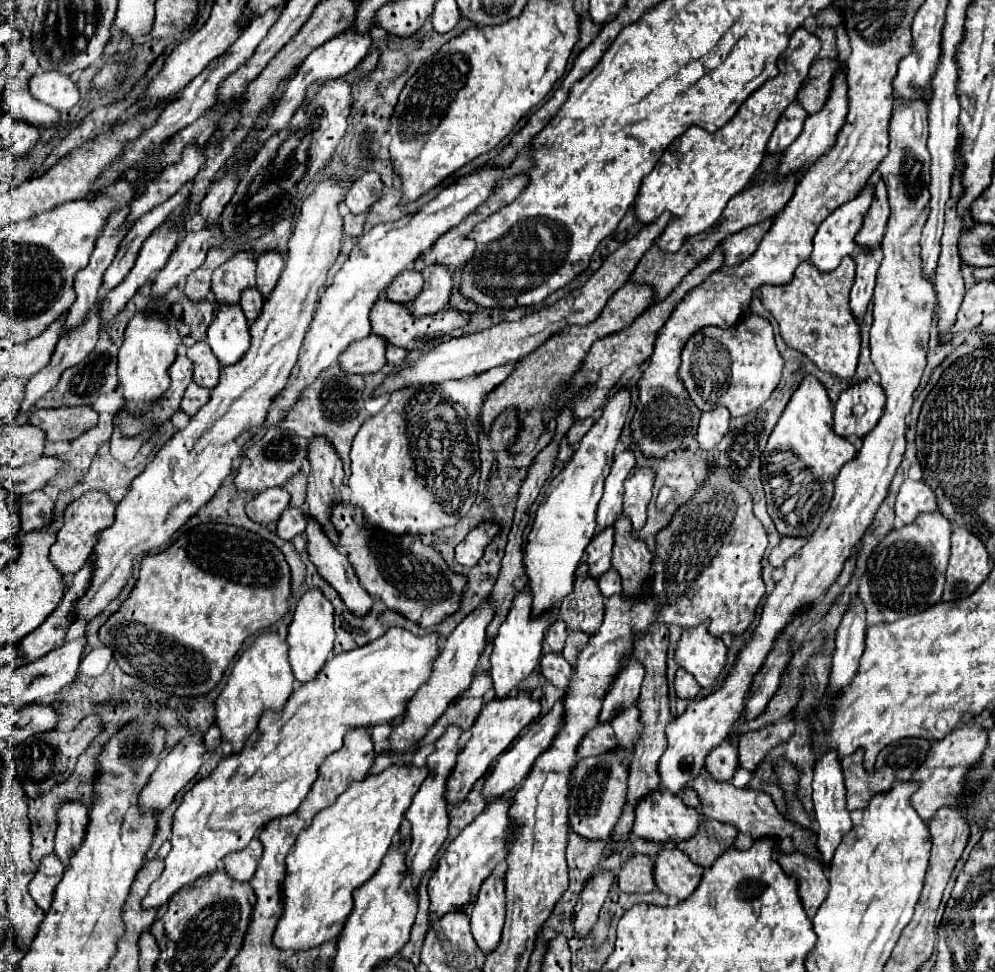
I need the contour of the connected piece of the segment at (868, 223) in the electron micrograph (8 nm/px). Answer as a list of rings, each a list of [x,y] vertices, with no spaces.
[[[878,181],[874,185],[872,205],[864,215],[862,229],[858,231],[858,245],[880,245],[880,241],[884,237],[888,213],[890,213],[890,209],[888,209],[886,185],[884,185],[884,181]]]

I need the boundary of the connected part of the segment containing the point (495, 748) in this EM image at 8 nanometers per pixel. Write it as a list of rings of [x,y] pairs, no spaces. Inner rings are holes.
[[[520,691],[512,697],[506,697],[502,701],[490,701],[478,715],[476,723],[472,725],[472,735],[466,743],[466,747],[458,753],[458,763],[456,767],[452,769],[448,781],[446,781],[446,803],[448,805],[460,805],[468,793],[472,791],[474,783],[486,773],[486,769],[490,767],[490,763],[502,755],[510,743],[518,737],[518,733],[532,721],[536,721],[536,717],[540,715],[540,703],[538,701],[532,701],[530,699],[530,693],[528,691]]]

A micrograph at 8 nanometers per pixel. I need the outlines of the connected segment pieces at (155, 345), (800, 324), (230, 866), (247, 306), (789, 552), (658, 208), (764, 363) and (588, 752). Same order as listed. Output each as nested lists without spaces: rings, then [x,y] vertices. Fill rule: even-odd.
[[[138,313],[138,317],[130,319],[126,327],[126,339],[122,343],[122,351],[118,355],[118,377],[124,389],[124,405],[130,415],[144,415],[170,387],[168,367],[174,363],[176,347],[182,343],[182,333],[176,329],[176,319],[164,319],[156,313],[146,315]]]
[[[846,257],[834,273],[814,273],[804,261],[794,279],[786,285],[764,285],[760,289],[762,305],[780,325],[782,339],[796,351],[806,353],[820,371],[840,379],[852,379],[860,355],[860,323],[850,309],[850,287],[854,281],[854,261]]]
[[[254,839],[254,841],[250,841],[250,845],[246,849],[228,853],[224,857],[224,867],[230,877],[234,877],[238,881],[250,881],[254,877],[260,857],[262,857],[262,843],[260,843],[260,839]]]
[[[246,289],[242,293],[242,299],[240,299],[240,307],[248,319],[248,323],[254,323],[258,319],[258,315],[262,313],[262,295],[258,293],[258,289]]]
[[[782,537],[780,539],[780,543],[772,549],[772,553],[770,553],[770,565],[772,567],[782,567],[784,563],[786,563],[786,559],[788,557],[792,557],[802,545],[804,545],[804,537]]]
[[[800,27],[794,31],[786,53],[778,61],[778,77],[766,81],[758,91],[754,91],[724,127],[710,133],[698,125],[692,125],[684,135],[668,145],[654,171],[644,177],[634,203],[636,217],[642,223],[652,223],[662,215],[662,211],[670,211],[674,215],[662,237],[656,241],[664,251],[678,251],[686,239],[712,227],[722,215],[730,197],[750,185],[766,155],[766,143],[778,119],[786,107],[796,101],[796,93],[808,77],[810,65],[816,61],[820,49],[822,41],[806,27]]]
[[[746,315],[742,321],[730,329],[706,327],[700,329],[682,351],[680,377],[686,383],[686,389],[692,401],[708,413],[702,413],[696,441],[700,447],[714,449],[722,437],[728,433],[730,415],[740,417],[754,413],[778,387],[782,377],[784,361],[776,349],[772,325],[768,319],[758,315]],[[714,405],[724,405],[716,407]]]
[[[598,723],[594,729],[590,729],[582,737],[576,755],[584,759],[584,757],[598,755],[598,753],[606,753],[612,747],[614,747],[614,733],[610,729],[610,723]]]

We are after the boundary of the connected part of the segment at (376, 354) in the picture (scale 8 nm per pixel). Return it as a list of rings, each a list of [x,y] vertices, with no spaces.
[[[372,333],[370,337],[364,337],[362,341],[350,345],[350,349],[342,353],[338,363],[346,373],[360,373],[360,375],[376,373],[386,365],[386,347],[388,341]]]

